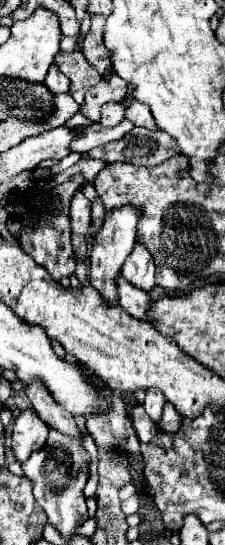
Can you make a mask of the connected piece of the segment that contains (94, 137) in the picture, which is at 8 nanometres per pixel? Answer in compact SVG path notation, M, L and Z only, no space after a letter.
M123 120L115 128L103 128L101 124L93 124L89 128L79 128L83 134L81 136L75 136L75 140L71 142L71 150L73 152L87 152L91 148L105 146L109 142L119 140L123 134L131 132L131 128L133 128L131 120Z

